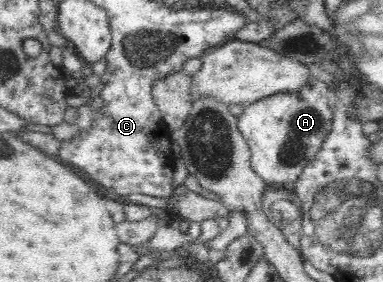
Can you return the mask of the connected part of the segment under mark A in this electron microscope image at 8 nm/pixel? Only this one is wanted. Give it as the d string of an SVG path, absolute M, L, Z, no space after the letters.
M314 79L297 92L282 92L245 105L237 126L250 148L251 168L265 183L292 186L306 165L313 163L332 129L333 109L329 105L329 87Z

